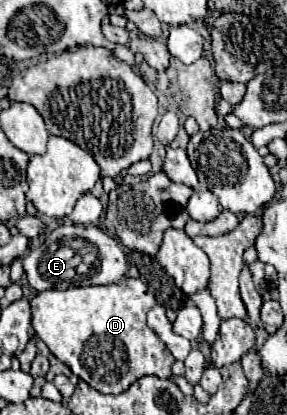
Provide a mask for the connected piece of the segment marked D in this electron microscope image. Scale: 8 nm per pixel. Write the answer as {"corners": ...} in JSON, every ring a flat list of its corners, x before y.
{"corners":[[126,277,112,285,74,287,66,291,50,289,36,293,30,305,32,305,32,327,36,335,48,345,48,349,62,363,66,363,72,369,74,375,84,379,90,387,94,387,100,393,118,395,146,375,156,375,160,379,168,379,172,375,170,371,170,367,174,365,172,353,146,325,146,313,156,305,156,295,150,291,144,279]]}

